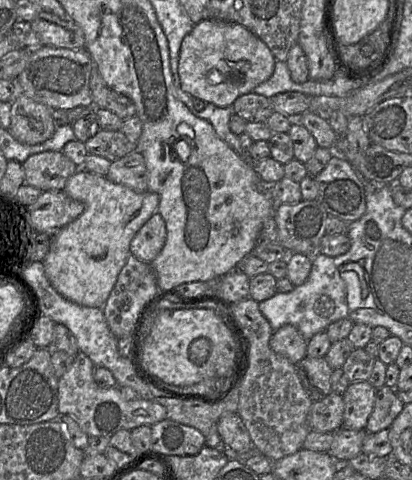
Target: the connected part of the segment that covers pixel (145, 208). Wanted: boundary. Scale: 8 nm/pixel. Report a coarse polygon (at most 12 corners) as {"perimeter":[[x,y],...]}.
{"perimeter":[[85,169],[63,191],[82,202],[50,236],[45,274],[64,298],[102,308],[157,212]]}

